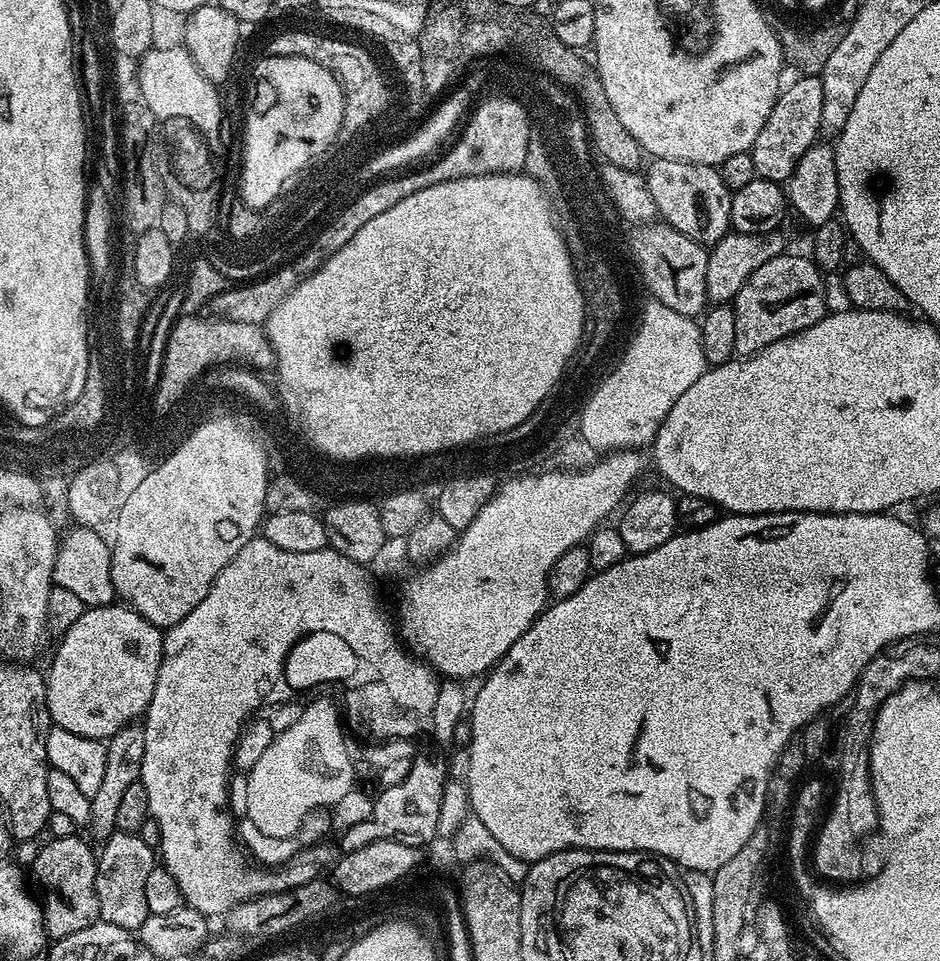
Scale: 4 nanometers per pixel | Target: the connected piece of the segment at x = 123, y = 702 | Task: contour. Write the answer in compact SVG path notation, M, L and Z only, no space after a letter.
M120 602L85 607L82 618L59 637L52 665L46 671L48 712L52 723L70 734L107 741L118 730L139 721L148 711L148 703L158 682L158 670L164 660L165 633L142 618L133 608Z

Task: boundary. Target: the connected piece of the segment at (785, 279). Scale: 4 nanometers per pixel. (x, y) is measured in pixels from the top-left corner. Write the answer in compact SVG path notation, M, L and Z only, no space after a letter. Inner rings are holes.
M781 254L758 266L738 290L730 307L734 314L734 346L736 356L755 356L766 346L795 332L814 326L826 314L824 280L819 268L807 255ZM824 279L824 280L823 280Z

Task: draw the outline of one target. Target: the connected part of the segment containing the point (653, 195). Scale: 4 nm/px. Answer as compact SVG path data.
M659 158L651 161L646 179L652 207L658 213L663 223L669 224L674 230L681 231L687 238L694 239L705 246L717 244L720 239L727 236L730 231L732 219L730 218L730 206L732 205L732 193L722 182L719 171L711 164L691 164L681 160L662 160Z

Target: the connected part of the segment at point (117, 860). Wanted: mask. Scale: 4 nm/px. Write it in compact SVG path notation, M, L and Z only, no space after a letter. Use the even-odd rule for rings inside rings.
M117 831L103 841L101 848L104 849L99 849L96 856L95 907L98 909L99 919L105 924L113 924L126 929L128 932L135 933L142 926L142 922L146 922L146 918L150 914L146 906L146 874L150 874L150 870L154 866L154 860L152 860L154 850L142 842L139 834L121 831Z

